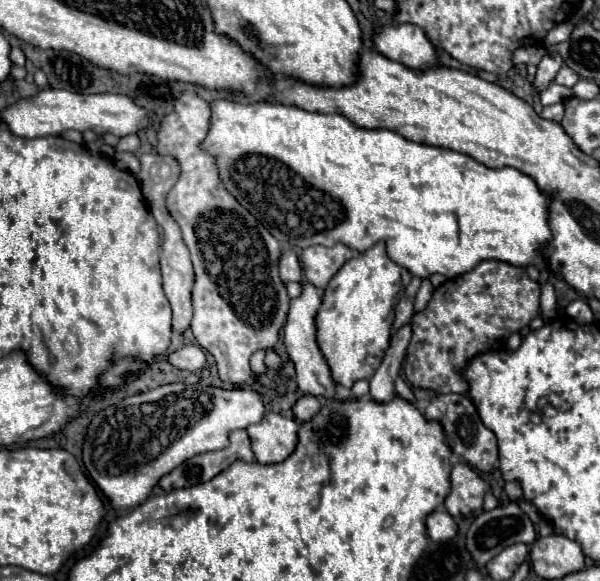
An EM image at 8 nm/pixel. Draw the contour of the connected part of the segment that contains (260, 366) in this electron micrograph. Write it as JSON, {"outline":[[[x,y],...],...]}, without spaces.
{"outline":[[[256,350],[250,358],[250,366],[256,374],[264,374],[266,372],[266,364],[264,364],[264,356],[266,356],[266,350]]]}

